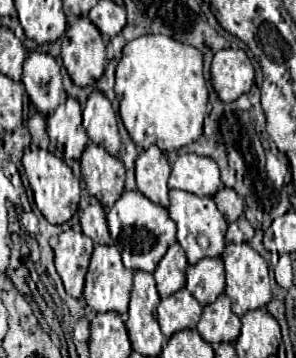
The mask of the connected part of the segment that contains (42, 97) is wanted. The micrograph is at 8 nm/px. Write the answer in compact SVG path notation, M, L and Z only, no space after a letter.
M30 52L24 62L22 82L38 112L48 116L58 108L62 76L58 62L48 52Z

